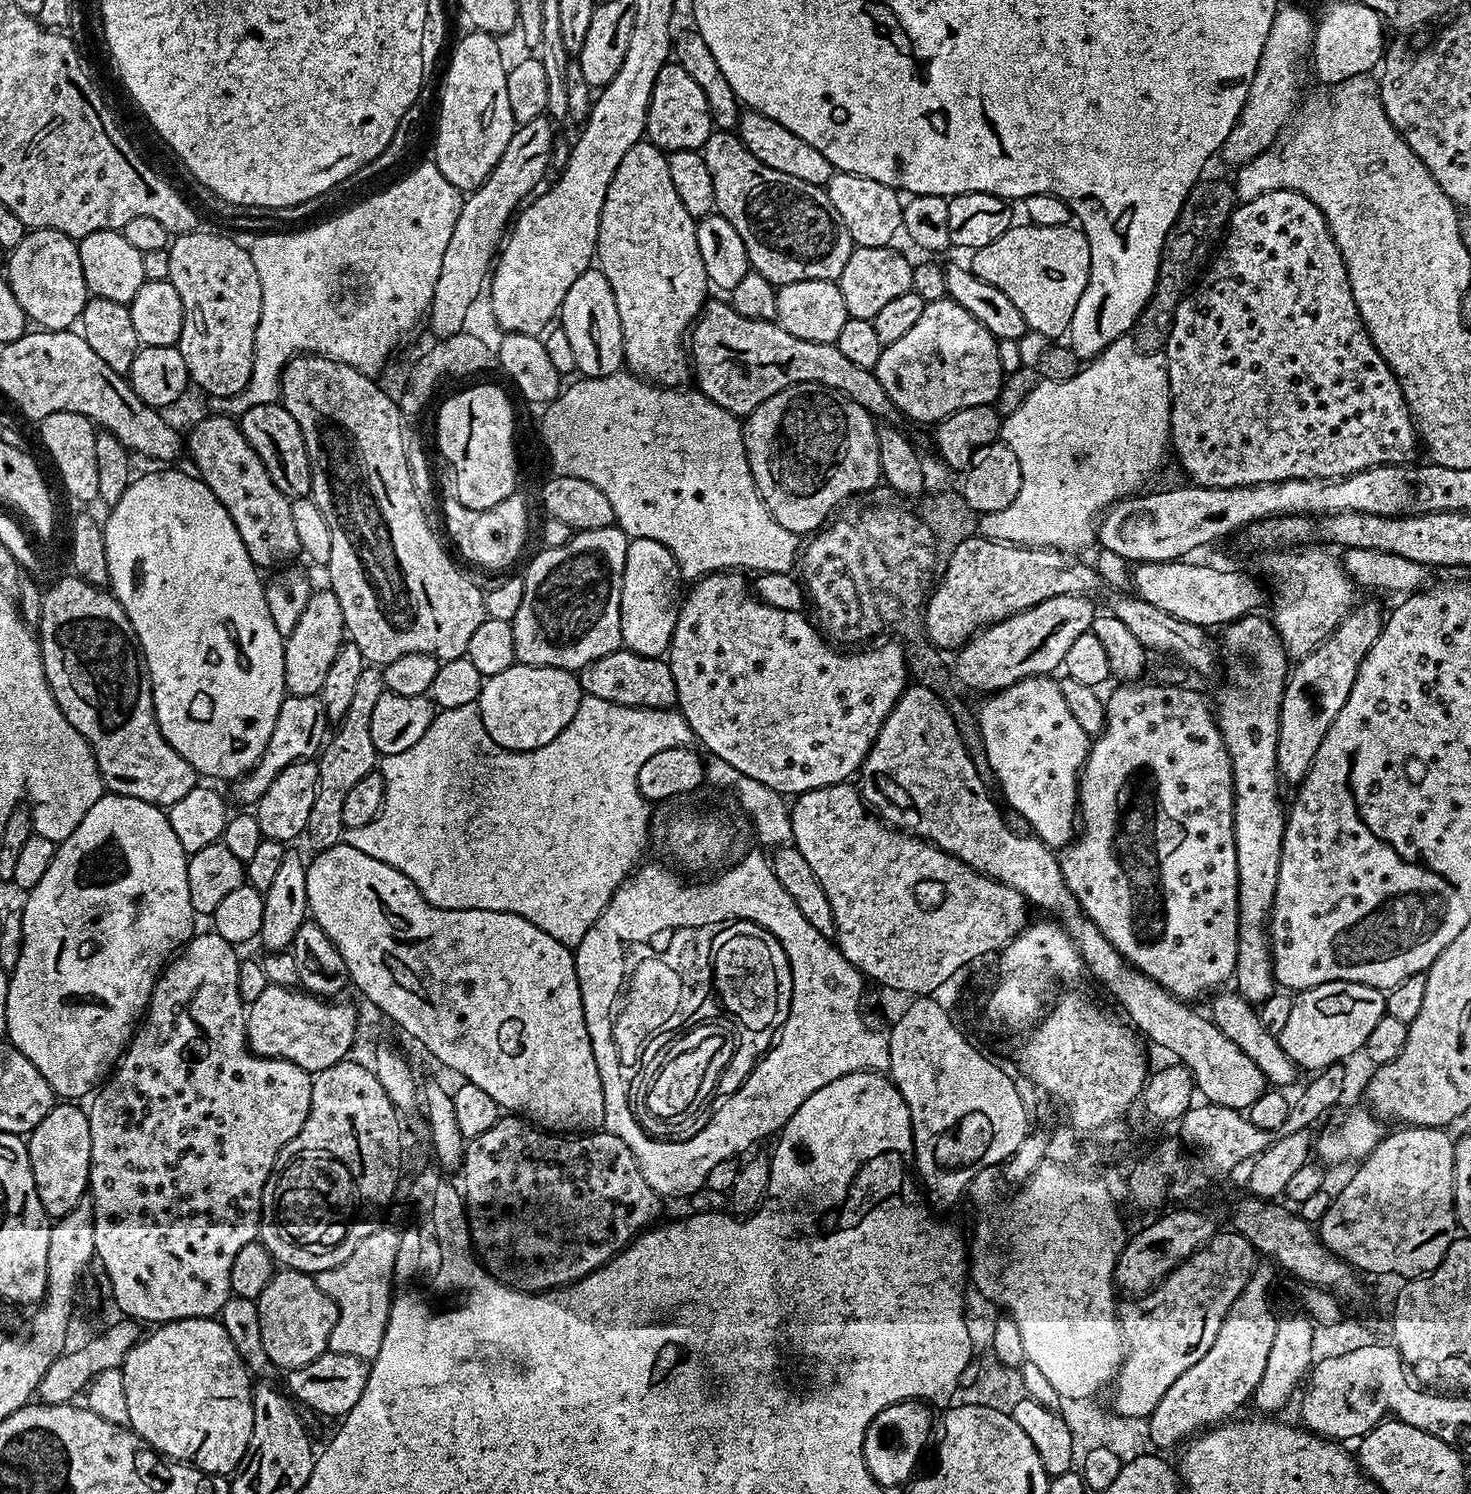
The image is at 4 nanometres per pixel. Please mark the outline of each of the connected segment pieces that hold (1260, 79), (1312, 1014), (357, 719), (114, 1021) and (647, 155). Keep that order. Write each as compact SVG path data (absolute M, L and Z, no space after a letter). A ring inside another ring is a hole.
M1281 5L1277 9L1270 34L1259 56L1254 78L1247 90L1246 102L1239 117L1220 148L1219 157L1233 168L1246 165L1258 154L1269 151L1287 122L1298 98L1298 56L1309 51L1314 35L1314 22L1300 8Z
M1331 980L1313 988L1305 988L1296 996L1294 1010L1278 1037L1284 1053L1293 1060L1297 1069L1315 1073L1331 1064L1347 1061L1347 1056L1359 1053L1370 1030L1386 1015L1386 996L1379 988L1368 984Z
M365 666L362 674L358 674L358 683L350 702L350 710L346 710L336 736L329 735L318 756L318 786L314 806L310 810L310 818L306 829L306 840L313 844L313 849L323 850L341 843L346 829L342 822L342 806L346 803L346 794L366 778L377 767L378 753L374 746L374 738L370 738L370 717L374 715L374 705L386 691L384 674L379 667Z
M104 794L78 822L74 834L70 834L70 838L58 844L54 862L50 862L50 870L42 874L42 882L38 882L38 886L34 886L27 896L28 901L25 902L24 908L22 907L20 917L24 931L24 945L15 968L11 969L8 982L6 1036L11 1047L19 1048L20 1053L44 1075L57 1097L76 1098L72 1096L84 1095L87 1097L113 1071L114 1065L123 1057L138 1021L145 1015L147 1006L152 1000L152 991L156 989L156 981L160 973L194 935L192 927L195 926L197 917L192 911L190 902L188 856L182 850L182 842L178 842L178 834L174 834L170 826L165 809L157 808L150 802L142 802L138 798Z
M647 142L630 146L606 190L594 260L614 292L627 371L638 378L638 370L642 370L643 378L646 368L662 372L668 368L668 360L674 360L674 368L678 360L678 382L670 378L663 385L669 390L679 389L689 379L686 333L710 296L706 266L702 254L698 254L696 226L697 221L682 206L678 190L674 190L668 156ZM632 360L658 362L640 366Z

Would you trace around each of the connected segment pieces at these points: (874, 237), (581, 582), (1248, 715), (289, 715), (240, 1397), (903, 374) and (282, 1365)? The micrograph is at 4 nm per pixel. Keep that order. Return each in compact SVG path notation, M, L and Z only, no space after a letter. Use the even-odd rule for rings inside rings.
M837 171L828 181L826 191L830 202L834 202L834 210L838 210L846 230L850 230L853 245L862 248L886 248L893 243L896 232L898 236L901 231L904 223L904 205L901 193L897 189L882 182L874 182L874 178Z
M618 526L577 531L566 546L541 547L540 553L523 573L524 593L518 614L510 621L514 630L514 650L519 663L535 668L562 668L575 673L606 654L619 652L620 639L620 585L614 574L623 572L630 537Z
M1260 614L1241 616L1227 625L1228 633L1222 644L1232 655L1232 680L1236 688L1228 688L1220 700L1220 709L1215 709L1216 725L1224 739L1228 757L1232 763L1232 817L1234 818L1234 842L1238 854L1238 954L1234 988L1249 1004L1259 1006L1270 998L1274 991L1272 975L1272 950L1268 934L1268 921L1272 914L1272 903L1278 884L1278 866L1284 837L1286 819L1285 805L1280 805L1282 781L1276 765L1278 758L1278 726L1280 725L1280 699L1284 685L1290 675L1290 657L1283 640L1271 619Z
M285 695L280 704L280 713L276 719L274 734L270 734L270 742L266 746L266 750L260 755L256 765L231 785L237 802L248 804L248 806L256 805L262 798L262 794L266 794L266 790L270 790L270 782L274 782L274 778L278 778L278 774L287 764L315 757L321 751L326 740L324 724L326 725L324 702L319 695Z
M195 1316L185 1320L169 1320L167 1324L153 1327L151 1331L152 1333L149 1336L147 1333L129 1350L122 1365L126 1408L129 1410L129 1425L132 1431L138 1433L141 1439L147 1442L148 1446L155 1449L157 1453L163 1454L173 1461L190 1462L193 1468L199 1468L200 1471L213 1476L227 1477L229 1474L235 1473L244 1460L252 1427L254 1426L254 1410L252 1409L254 1384L250 1379L248 1369L240 1363L238 1350L234 1350L234 1342L230 1342L230 1334L226 1334L224 1325L220 1323L219 1319L206 1316Z
M950 298L943 299L925 303L922 318L898 342L881 351L874 369L893 405L912 420L939 422L960 408L992 404L1000 392L996 337L965 308Z
M277 1271L258 1298L262 1322L262 1346L277 1369L291 1370L314 1362L328 1351L328 1339L338 1318L336 1304L316 1285L309 1273Z

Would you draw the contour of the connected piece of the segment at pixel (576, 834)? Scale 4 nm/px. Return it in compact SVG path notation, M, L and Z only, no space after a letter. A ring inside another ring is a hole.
M584 696L574 718L549 744L535 748L532 752L510 752L501 744L496 744L494 738L490 738L480 717L479 703L442 708L430 722L426 734L422 734L422 738L418 738L418 742L414 742L410 750L402 754L390 754L379 761L378 771L384 777L384 804L379 814L366 826L347 829L346 842L354 846L354 850L362 850L362 854L370 854L370 858L378 858L378 862L386 862L394 870L406 874L406 878L410 878L416 889L424 895L426 902L436 908L477 908L518 914L538 926L538 930L550 934L550 938L554 938L559 944L575 949L582 942L586 930L594 926L602 910L612 896L617 895L620 885L629 879L630 873L637 867L636 862L641 859L642 854L632 848L636 840L628 840L628 832L620 832L620 824L632 824L632 820L628 820L628 812L636 812L636 808L628 808L628 800L632 800L632 776L638 778L636 768L642 770L642 762L646 762L648 752L658 754L658 750L691 745L693 740L692 728L679 711L627 708L611 704L602 698ZM536 804L540 804L540 840L536 840Z

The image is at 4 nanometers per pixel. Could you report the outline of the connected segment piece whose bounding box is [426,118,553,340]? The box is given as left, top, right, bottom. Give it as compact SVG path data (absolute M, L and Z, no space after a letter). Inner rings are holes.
M544 118L519 125L510 138L510 146L506 146L506 154L502 154L498 166L494 166L484 185L467 193L461 203L460 217L458 222L454 222L454 234L450 234L446 254L442 254L442 270L438 270L438 282L434 286L432 302L426 313L428 328L433 332L433 337L445 340L465 331L468 311L479 298L480 291L483 288L485 291L494 257L505 239L506 229L525 203L524 195L537 191L536 183L543 178L552 160L551 126Z

